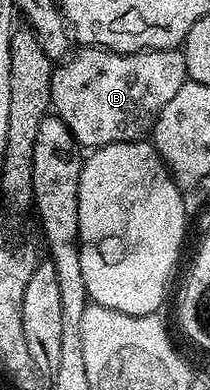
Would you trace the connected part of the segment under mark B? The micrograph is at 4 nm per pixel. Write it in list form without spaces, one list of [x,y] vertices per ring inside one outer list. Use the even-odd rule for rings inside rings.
[[[81,46],[54,67],[49,103],[52,111],[64,122],[67,130],[71,130],[82,149],[92,150],[108,144],[142,139],[152,129],[163,106],[167,106],[167,102],[175,98],[179,86],[183,86],[188,80],[185,53],[177,48],[108,52],[105,48]]]

